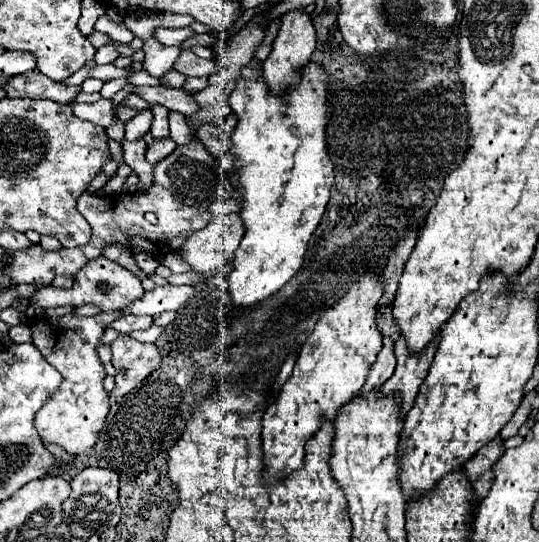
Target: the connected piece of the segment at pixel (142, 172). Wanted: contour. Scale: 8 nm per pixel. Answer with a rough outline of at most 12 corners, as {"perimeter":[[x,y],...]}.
{"perimeter":[[121,140],[123,160],[139,176],[137,192],[153,184],[143,140]]}

